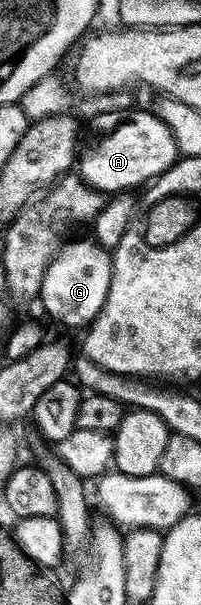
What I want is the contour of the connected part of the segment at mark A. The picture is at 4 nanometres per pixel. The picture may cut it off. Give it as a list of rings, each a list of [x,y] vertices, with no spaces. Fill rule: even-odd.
[[[112,111],[93,117],[94,128],[102,138],[88,147],[78,160],[78,175],[94,190],[117,194],[147,185],[174,165],[179,158],[175,137],[153,111]]]

